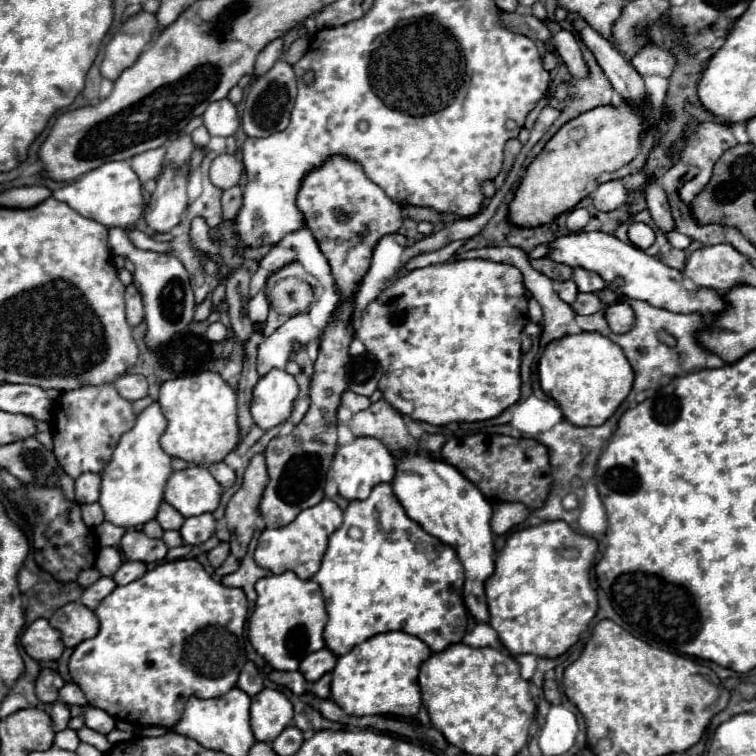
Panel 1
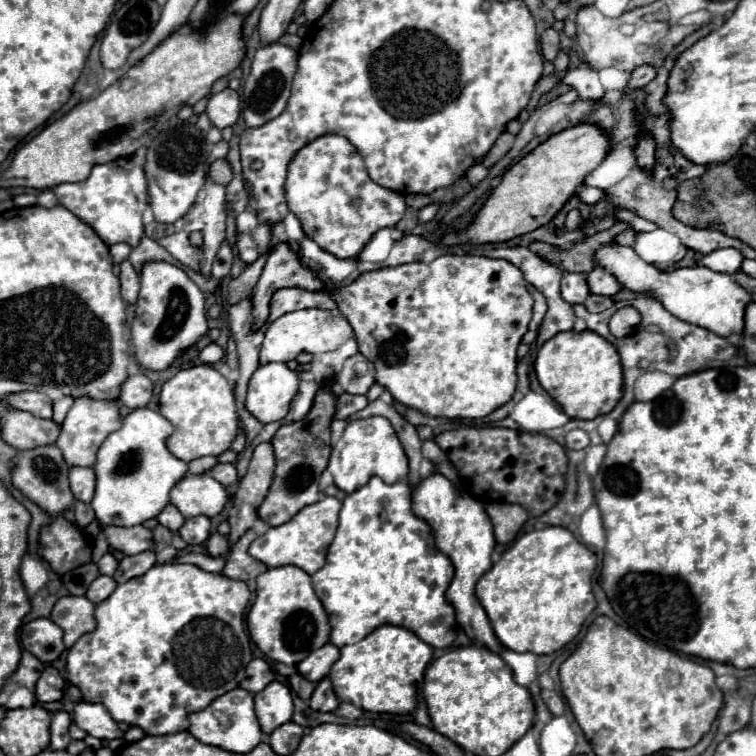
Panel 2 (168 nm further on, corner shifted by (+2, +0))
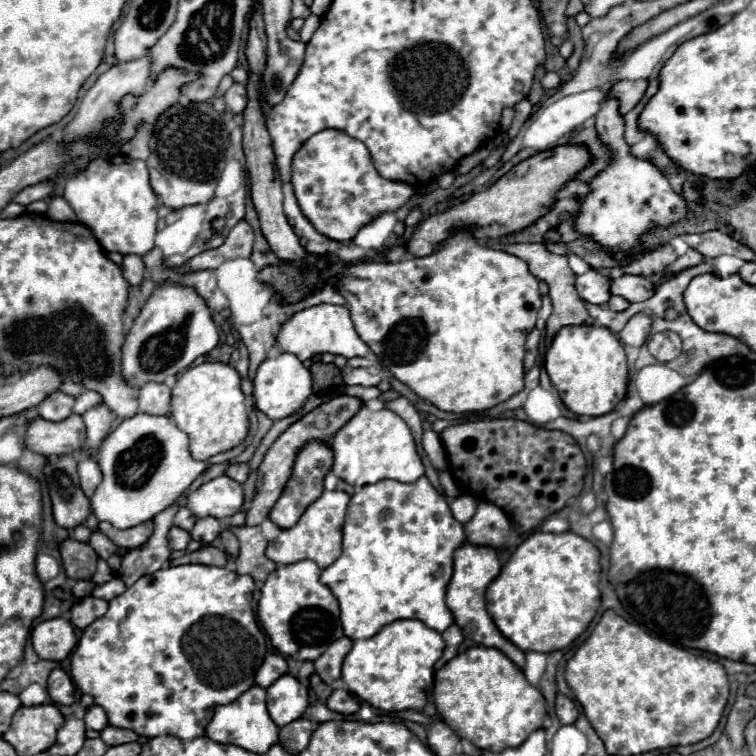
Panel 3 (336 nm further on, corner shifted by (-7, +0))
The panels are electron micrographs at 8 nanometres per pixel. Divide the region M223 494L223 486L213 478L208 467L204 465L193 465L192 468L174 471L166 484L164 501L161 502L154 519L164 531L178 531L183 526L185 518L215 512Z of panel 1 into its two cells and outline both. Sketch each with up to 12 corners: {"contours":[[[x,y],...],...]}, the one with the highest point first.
{"contours":[[[204,465],[174,471],[164,502],[185,518],[213,513],[224,488]],[[161,502],[154,519],[164,531],[178,531],[185,517]]]}

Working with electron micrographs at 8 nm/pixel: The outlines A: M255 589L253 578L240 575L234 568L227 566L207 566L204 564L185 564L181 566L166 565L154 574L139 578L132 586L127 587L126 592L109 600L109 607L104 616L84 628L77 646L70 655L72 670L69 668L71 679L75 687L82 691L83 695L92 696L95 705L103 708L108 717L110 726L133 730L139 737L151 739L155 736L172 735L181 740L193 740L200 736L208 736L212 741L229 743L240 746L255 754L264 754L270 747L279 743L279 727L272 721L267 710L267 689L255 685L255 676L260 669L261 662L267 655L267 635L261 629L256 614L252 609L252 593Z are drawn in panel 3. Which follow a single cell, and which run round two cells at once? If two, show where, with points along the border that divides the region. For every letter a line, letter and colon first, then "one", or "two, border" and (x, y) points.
A: two, border (255, 685), (246, 689), (234, 701), (220, 704), (212, 713), (205, 734)

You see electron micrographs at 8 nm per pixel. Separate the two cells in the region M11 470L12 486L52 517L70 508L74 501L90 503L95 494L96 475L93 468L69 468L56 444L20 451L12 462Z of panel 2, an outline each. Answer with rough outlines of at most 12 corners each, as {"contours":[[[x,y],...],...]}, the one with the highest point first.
{"contours":[[[56,444],[20,451],[12,486],[50,516],[74,505]],[[70,468],[76,501],[91,502],[96,490],[93,468]]]}

